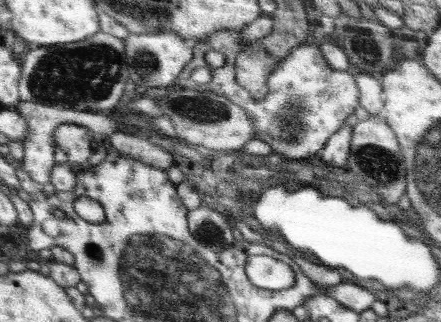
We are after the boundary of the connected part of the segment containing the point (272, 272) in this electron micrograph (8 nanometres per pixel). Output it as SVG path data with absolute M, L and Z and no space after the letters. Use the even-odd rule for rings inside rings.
M266 255L250 256L245 272L250 283L262 289L278 291L288 289L295 283L294 272L288 265Z

